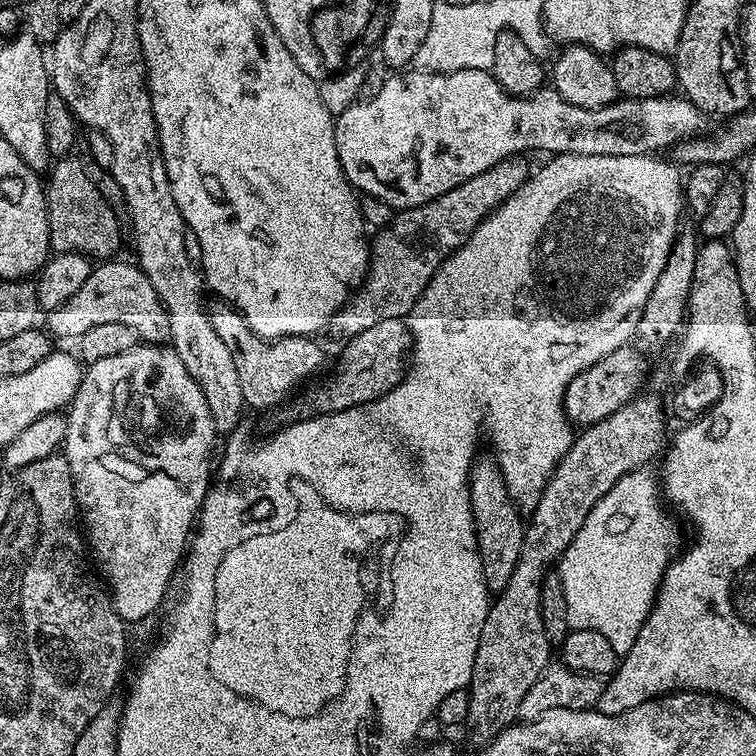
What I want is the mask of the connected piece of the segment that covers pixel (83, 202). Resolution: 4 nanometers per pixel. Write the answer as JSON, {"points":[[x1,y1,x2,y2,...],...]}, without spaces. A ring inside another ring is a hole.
{"points":[[57,159,47,173,48,180,46,176,48,247,53,253,76,252,93,261,104,262,120,248,120,220,100,193,99,186,88,177,87,170,72,159]]}

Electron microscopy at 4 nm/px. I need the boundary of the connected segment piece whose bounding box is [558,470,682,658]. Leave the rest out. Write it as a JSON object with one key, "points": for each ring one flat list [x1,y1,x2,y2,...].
{"points":[[648,470,626,474,596,503,594,510,586,514,582,530,578,530,574,542,570,542,558,561,560,589,566,598,569,629,596,630,606,638,606,642,610,642,620,658,626,655,630,646,634,646,648,611,656,600,656,591,660,589,664,571,682,548,679,534,672,532,671,526,664,521,660,504,662,505,662,492,658,487,657,477,655,480]]}

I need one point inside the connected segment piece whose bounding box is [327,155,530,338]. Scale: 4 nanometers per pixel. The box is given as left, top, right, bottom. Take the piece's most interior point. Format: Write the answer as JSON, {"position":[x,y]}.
{"position":[404,255]}

